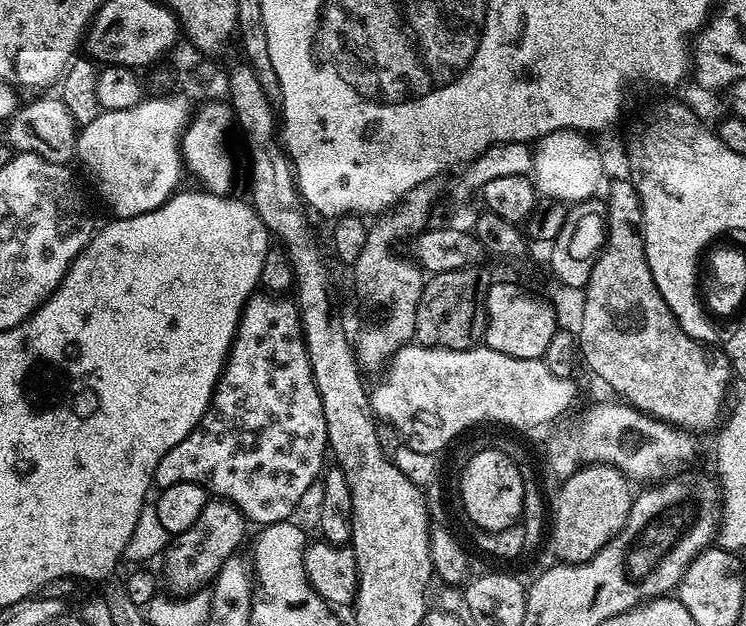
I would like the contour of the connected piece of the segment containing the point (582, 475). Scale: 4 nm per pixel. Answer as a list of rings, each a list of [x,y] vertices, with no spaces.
[[[585,464],[576,469],[571,476],[563,477],[556,501],[550,504],[550,536],[555,559],[565,564],[581,564],[602,546],[611,542],[626,526],[626,518],[632,509],[634,488],[629,477],[613,464]]]

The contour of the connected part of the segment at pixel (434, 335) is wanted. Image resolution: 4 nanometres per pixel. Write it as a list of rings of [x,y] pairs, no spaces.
[[[465,266],[458,270],[435,273],[425,283],[422,298],[416,307],[416,335],[415,343],[424,344],[428,348],[449,348],[450,350],[466,350],[477,347],[484,338],[486,313],[484,311],[484,297],[488,294],[489,277],[484,277],[480,266]]]

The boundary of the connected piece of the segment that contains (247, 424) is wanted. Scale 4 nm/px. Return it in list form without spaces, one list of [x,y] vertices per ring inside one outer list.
[[[253,294],[246,302],[246,306],[240,312],[240,325],[236,331],[236,341],[232,344],[232,351],[228,354],[228,360],[224,363],[224,373],[216,384],[212,395],[212,401],[208,403],[208,409],[203,418],[198,422],[196,431],[191,432],[174,450],[170,450],[158,462],[154,484],[157,489],[163,490],[170,486],[178,486],[182,482],[191,484],[202,484],[213,497],[225,498],[238,506],[245,520],[256,526],[267,526],[277,524],[289,519],[292,511],[304,500],[304,495],[313,488],[321,477],[322,469],[325,467],[326,453],[329,451],[328,435],[326,434],[326,414],[322,414],[322,398],[318,394],[318,386],[314,386],[314,374],[310,370],[310,358],[306,354],[304,345],[304,331],[300,328],[300,309],[288,298],[277,298],[272,294]]]

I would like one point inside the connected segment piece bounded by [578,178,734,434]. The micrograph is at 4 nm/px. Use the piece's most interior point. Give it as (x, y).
(629, 339)

